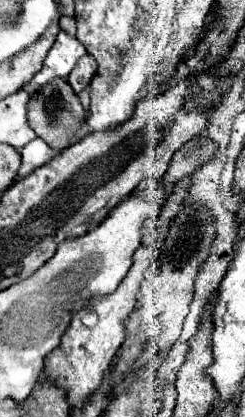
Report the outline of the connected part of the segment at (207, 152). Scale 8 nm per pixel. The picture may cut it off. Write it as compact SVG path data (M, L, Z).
M206 134L192 138L170 160L170 166L164 174L164 186L168 186L170 190L184 176L192 176L198 168L212 162L214 154L216 154L216 144Z

